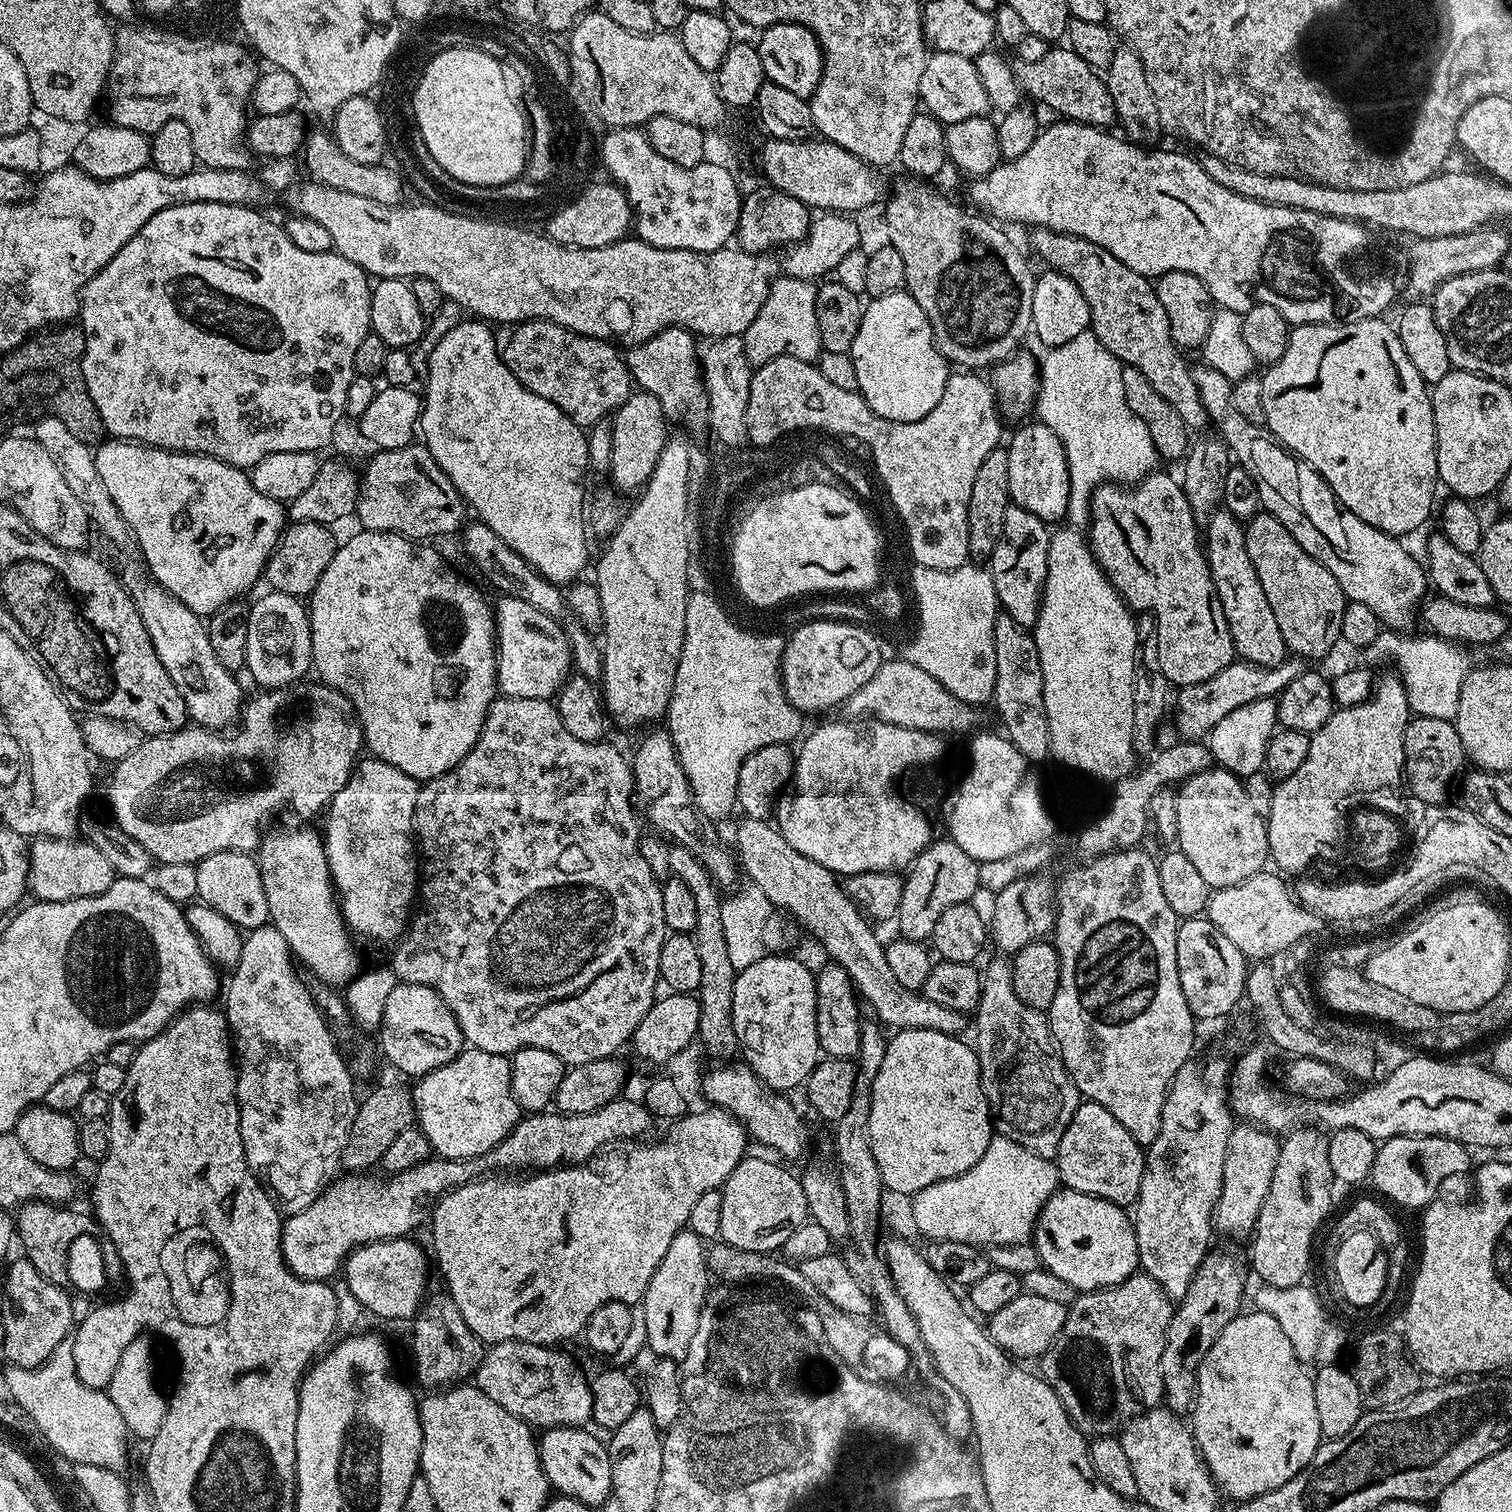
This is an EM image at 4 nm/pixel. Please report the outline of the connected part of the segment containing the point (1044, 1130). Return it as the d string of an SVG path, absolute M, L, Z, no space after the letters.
M1007 959L992 960L988 969L983 969L982 976L980 1005L974 1013L974 1047L980 1063L980 1081L984 1083L988 1107L992 1109L995 1131L1026 1146L1026 1150L1052 1160L1058 1150L1058 1142L1062 1142L1062 1134L1066 1134L1066 1126L1070 1126L1074 1118L1074 1110L1078 1110L1082 1103L1080 1091L1074 1086L1071 1076L1060 1060L1052 1031L1048 1028L1047 1015L1036 1008L1026 1006L1026 1002L1022 1002L1022 998L1014 994L1011 963Z

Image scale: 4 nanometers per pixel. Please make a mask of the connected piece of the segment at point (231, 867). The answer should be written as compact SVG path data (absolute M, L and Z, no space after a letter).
M215 852L199 860L196 869L198 870L199 899L206 906L218 910L218 914L222 914L222 918L230 918L230 922L241 930L251 930L269 923L266 890L262 886L260 865L255 855L247 852Z

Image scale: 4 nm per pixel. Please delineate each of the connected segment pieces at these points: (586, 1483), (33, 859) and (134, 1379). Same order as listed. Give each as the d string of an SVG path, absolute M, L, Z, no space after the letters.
M546 1428L539 1433L540 1465L549 1485L559 1495L569 1496L594 1510L612 1496L612 1471L605 1441L579 1428Z
M49 836L31 841L28 854L28 887L37 901L66 902L74 898L90 898L107 890L118 873L111 862L87 839L55 840Z
M146 1336L137 1337L122 1352L118 1367L106 1389L107 1395L121 1412L127 1431L134 1437L151 1441L161 1429L168 1409L167 1397L156 1384L156 1358L154 1348Z

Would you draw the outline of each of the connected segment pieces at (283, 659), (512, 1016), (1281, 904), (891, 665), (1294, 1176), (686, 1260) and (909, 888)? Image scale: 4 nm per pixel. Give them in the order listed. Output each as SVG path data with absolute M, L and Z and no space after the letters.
M265 591L265 596L248 610L246 634L246 672L260 683L261 689L287 688L303 681L312 668L312 627L308 621L308 609L297 597L281 592Z
M501 695L488 707L480 737L470 754L466 754L466 758L462 758L462 762L458 762L458 766L446 774L425 780L419 785L414 821L418 856L422 861L418 907L402 939L395 945L396 953L392 956L390 967L401 984L433 988L442 1002L446 1002L465 1041L473 1048L507 1057L520 1048L550 1050L550 1054L557 1056L565 1066L607 1060L615 1057L619 1053L616 1051L631 1041L636 1027L642 1018L646 1018L650 1006L657 999L660 955L668 932L662 918L662 884L650 866L646 866L640 853L641 821L634 807L629 761L614 745L608 743L591 744L571 736L566 726L562 726L562 718L552 700Z
M1258 871L1229 888L1215 889L1208 897L1206 919L1218 926L1218 930L1222 930L1222 934L1226 934L1226 938L1230 938L1230 942L1252 962L1279 957L1300 939L1316 934L1322 927L1320 917L1300 905L1293 889L1289 885L1287 888L1275 871L1268 871Z
M907 658L901 660L885 659L880 668L846 701L849 717L871 718L881 720L894 726L906 726L910 730L922 730L923 732L934 732L945 734L944 732L968 732L971 733L977 727L976 712L977 705L962 702L962 698L954 698L938 678L931 677L930 674L918 666L914 665Z
M1292 1130L1280 1140L1280 1153L1278 1154L1278 1166L1274 1166L1274 1178L1270 1182L1270 1190L1266 1194L1266 1202L1262 1202L1262 1210L1256 1219L1256 1227L1252 1240L1252 1264L1250 1260L1250 1268L1256 1271L1257 1281L1260 1284L1269 1284L1270 1286L1278 1286L1279 1288L1289 1288L1295 1284L1305 1283L1304 1275L1308 1272L1308 1263L1312 1260L1312 1239L1316 1236L1316 1231L1320 1228L1320 1223L1328 1216L1328 1211L1332 1208L1332 1184L1334 1185L1334 1177L1330 1170L1330 1150L1328 1149L1328 1136L1323 1131L1316 1132L1300 1132L1301 1130Z
M691 1230L679 1232L670 1242L662 1262L658 1262L658 1270L654 1270L654 1278L650 1278L650 1286L646 1286L642 1305L645 1308L647 1347L652 1356L665 1360L683 1361L690 1350L690 1342L694 1342L694 1334L698 1330L700 1315L709 1299L708 1286L710 1269L705 1241Z
M951 838L943 839L933 839L924 853L916 857L907 873L909 876L904 880L902 902L894 917L894 924L900 927L899 935L903 939L927 941L934 930L934 922L938 922L950 906L969 903L980 888L980 864L977 860L970 858L970 854L966 854L966 850Z

